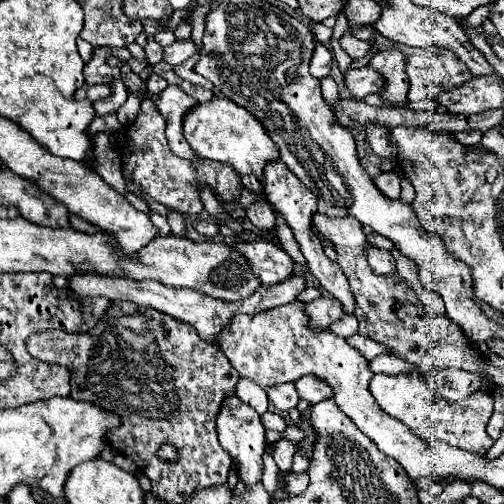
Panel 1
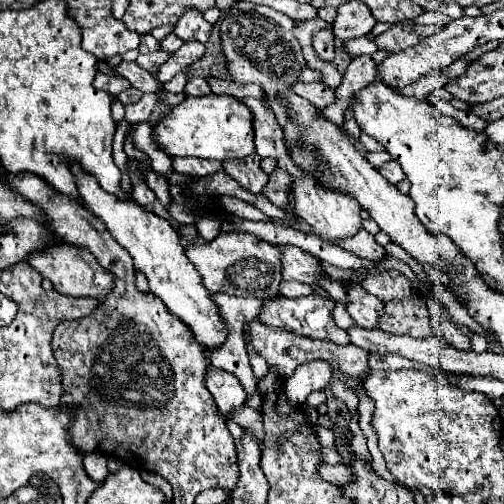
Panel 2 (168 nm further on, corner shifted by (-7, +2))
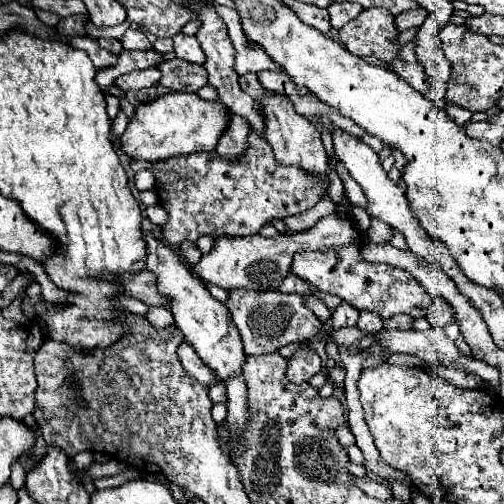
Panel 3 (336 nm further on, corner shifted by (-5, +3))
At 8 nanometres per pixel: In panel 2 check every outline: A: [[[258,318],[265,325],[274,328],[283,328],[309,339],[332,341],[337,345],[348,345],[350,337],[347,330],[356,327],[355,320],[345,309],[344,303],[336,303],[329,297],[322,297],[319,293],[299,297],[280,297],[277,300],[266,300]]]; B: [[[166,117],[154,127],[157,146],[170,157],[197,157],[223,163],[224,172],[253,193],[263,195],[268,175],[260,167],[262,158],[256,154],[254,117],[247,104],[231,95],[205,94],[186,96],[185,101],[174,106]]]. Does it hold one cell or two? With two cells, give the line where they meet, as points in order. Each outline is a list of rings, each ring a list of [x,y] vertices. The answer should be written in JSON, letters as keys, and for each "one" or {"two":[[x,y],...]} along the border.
{"A":{"two":[[337,303],[333,309],[332,318],[338,326],[346,330]]},"B":{"two":[[255,154],[252,153],[238,159],[221,161]]}}

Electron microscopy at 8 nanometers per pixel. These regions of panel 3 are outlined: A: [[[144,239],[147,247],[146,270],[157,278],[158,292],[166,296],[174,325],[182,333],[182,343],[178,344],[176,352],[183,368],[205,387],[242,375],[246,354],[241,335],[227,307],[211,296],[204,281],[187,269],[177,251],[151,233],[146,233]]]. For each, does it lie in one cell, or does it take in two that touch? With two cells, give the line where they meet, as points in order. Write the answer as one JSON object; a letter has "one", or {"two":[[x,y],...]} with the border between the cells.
{"A":{"two":[[183,337],[201,359],[220,380]]}}

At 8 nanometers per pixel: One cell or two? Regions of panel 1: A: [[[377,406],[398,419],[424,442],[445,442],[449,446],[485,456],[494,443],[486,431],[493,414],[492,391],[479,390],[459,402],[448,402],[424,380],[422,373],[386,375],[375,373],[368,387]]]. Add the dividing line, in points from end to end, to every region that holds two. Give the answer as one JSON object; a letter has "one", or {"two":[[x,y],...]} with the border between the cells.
{"A":"one"}

